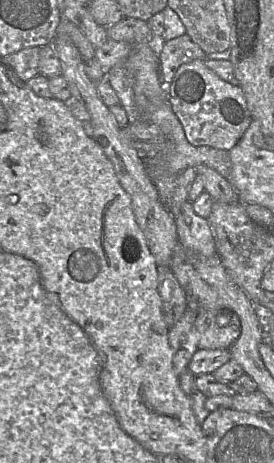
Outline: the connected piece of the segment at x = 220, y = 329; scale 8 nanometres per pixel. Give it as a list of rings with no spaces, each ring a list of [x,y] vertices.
[[[199,309],[195,326],[199,349],[229,349],[239,338],[238,316],[230,309]]]

